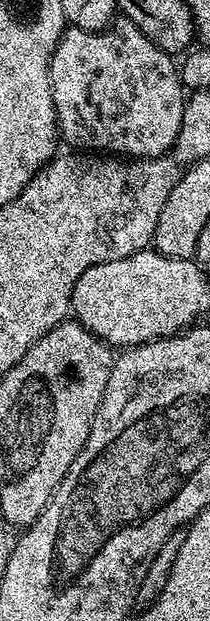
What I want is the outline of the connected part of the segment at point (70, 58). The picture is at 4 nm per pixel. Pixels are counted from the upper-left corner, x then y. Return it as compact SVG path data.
M130 20L101 32L69 26L57 43L50 62L50 84L61 138L82 151L111 153L129 158L161 158L174 146L183 123L186 91L173 56L160 49Z

